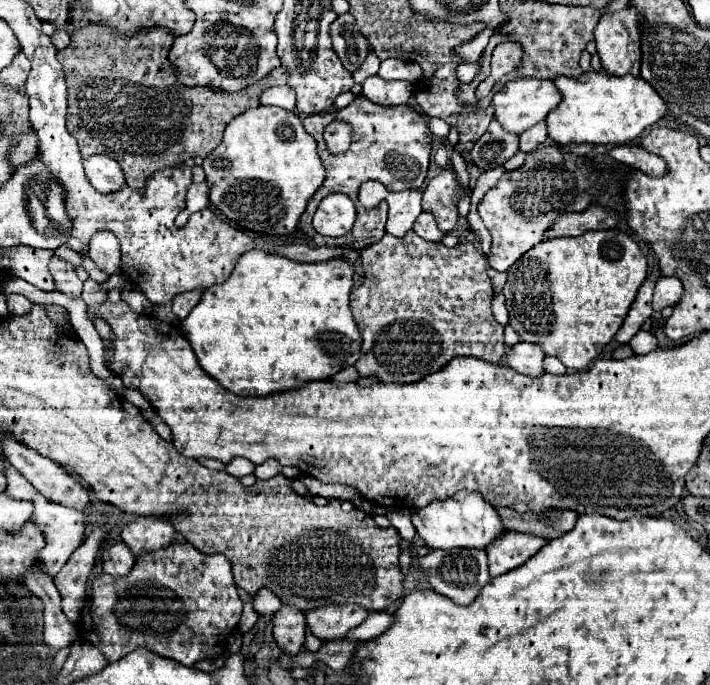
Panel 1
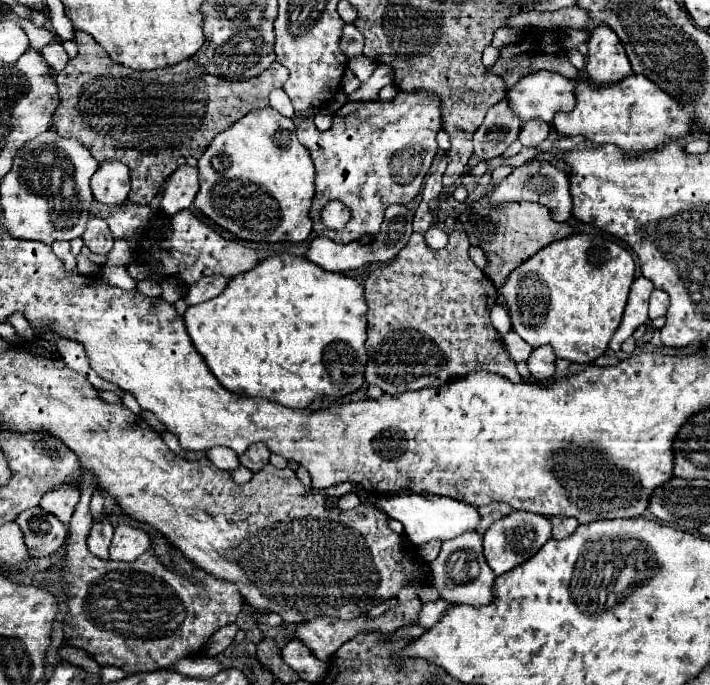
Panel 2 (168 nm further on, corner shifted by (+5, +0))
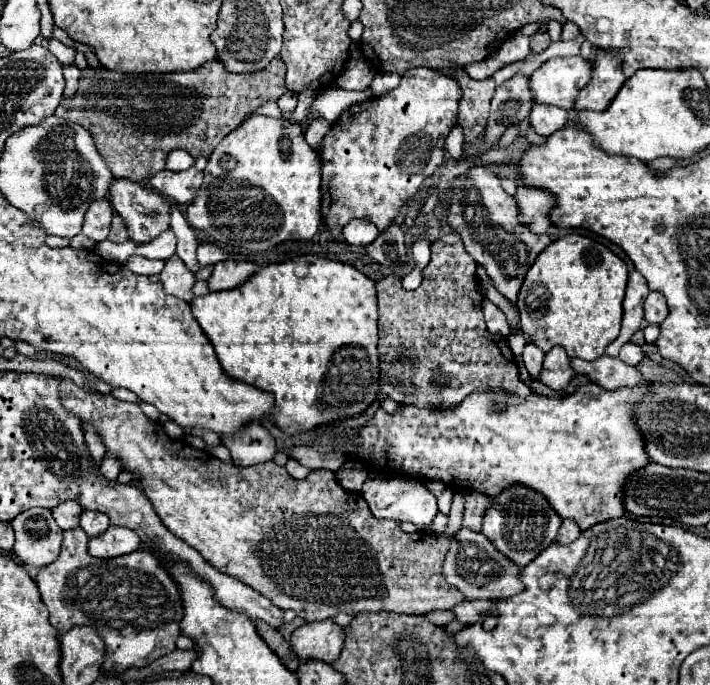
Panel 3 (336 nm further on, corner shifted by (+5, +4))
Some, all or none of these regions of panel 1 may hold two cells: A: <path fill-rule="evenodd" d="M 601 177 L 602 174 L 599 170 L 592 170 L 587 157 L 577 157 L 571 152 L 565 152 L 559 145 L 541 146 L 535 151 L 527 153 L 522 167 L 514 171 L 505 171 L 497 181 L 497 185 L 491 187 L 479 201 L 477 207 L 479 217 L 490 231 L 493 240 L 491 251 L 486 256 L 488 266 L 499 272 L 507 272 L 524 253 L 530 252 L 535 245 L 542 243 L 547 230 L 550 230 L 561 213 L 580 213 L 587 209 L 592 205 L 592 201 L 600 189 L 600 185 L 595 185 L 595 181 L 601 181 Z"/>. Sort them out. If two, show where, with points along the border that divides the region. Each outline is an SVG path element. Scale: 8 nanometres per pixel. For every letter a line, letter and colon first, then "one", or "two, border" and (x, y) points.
A: one

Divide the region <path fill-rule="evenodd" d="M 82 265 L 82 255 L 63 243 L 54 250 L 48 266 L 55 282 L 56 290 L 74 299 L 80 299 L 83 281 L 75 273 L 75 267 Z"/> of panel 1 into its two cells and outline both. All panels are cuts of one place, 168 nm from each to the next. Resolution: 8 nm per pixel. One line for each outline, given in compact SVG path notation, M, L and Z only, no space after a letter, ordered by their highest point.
M63 243L54 252L57 257L63 259L65 262L71 263L75 267L82 265L82 255L70 248L68 243Z
M53 252L48 269L50 269L57 291L74 299L81 298L84 283L75 273L74 265L60 259Z

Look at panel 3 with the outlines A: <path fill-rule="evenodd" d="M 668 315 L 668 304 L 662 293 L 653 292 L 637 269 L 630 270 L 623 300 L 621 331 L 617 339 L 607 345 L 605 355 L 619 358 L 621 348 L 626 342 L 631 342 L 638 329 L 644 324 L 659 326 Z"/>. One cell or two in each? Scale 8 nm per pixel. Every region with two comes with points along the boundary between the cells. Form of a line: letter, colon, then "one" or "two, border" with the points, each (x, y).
A: two, border (652, 291), (643, 302), (644, 323)

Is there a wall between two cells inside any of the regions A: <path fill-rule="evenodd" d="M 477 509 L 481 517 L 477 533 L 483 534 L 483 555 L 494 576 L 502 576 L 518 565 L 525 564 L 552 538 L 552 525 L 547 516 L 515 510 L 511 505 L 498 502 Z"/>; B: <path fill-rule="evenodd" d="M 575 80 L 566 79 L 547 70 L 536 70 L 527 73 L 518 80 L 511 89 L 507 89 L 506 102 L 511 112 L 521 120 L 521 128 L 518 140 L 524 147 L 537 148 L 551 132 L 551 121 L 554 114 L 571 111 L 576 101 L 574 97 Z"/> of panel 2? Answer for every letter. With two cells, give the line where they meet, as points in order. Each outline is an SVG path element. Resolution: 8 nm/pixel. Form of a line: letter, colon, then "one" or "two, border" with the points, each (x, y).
A: two, border (515, 510), (496, 520), (482, 533)
B: two, border (522, 123), (525, 120), (538, 118), (549, 124)

